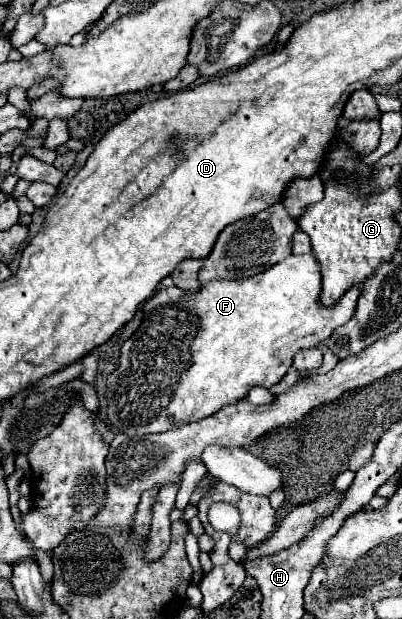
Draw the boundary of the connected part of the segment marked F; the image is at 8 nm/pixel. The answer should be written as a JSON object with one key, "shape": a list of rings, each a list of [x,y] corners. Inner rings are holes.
{"shape":[[[313,253],[291,255],[285,261],[279,261],[271,269],[265,269],[263,273],[253,275],[253,277],[235,279],[235,281],[207,281],[207,283],[201,285],[201,289],[197,293],[183,291],[183,289],[179,289],[175,285],[159,289],[157,293],[153,293],[145,301],[143,321],[141,321],[139,329],[123,343],[123,347],[121,347],[121,365],[109,375],[109,381],[107,381],[107,419],[109,419],[109,423],[113,427],[117,427],[119,431],[123,431],[123,433],[133,433],[133,431],[143,431],[145,435],[147,433],[163,433],[163,431],[169,431],[169,429],[175,429],[175,427],[205,419],[207,415],[217,413],[223,405],[245,399],[245,395],[247,395],[247,391],[251,387],[271,387],[271,385],[279,383],[281,377],[287,373],[287,369],[293,365],[293,355],[297,351],[323,345],[327,341],[327,337],[333,333],[335,327],[345,325],[353,317],[359,295],[361,295],[361,285],[351,285],[337,305],[329,305],[329,307],[321,305],[321,301],[319,301],[319,297],[321,297],[321,267],[319,267],[317,259],[313,257]]]}

